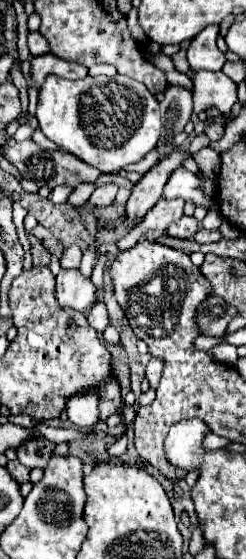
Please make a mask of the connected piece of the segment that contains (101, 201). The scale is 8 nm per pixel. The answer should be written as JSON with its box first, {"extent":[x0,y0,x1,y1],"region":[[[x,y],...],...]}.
{"extent":[89,184,117,208],"region":[[[105,184],[105,186],[95,188],[95,192],[89,198],[89,204],[93,208],[105,208],[105,206],[113,204],[115,196],[117,196],[117,186],[115,184]]]}

